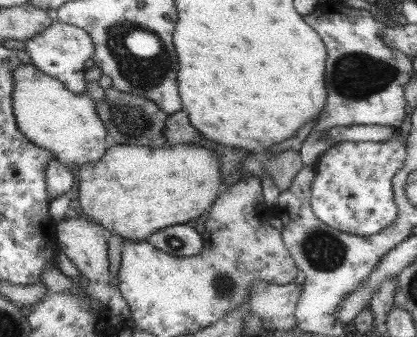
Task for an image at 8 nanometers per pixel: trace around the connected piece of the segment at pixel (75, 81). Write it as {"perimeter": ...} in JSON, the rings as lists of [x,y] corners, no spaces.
{"perimeter":[[[55,20],[42,33],[25,41],[25,48],[32,64],[43,73],[51,75],[67,86],[73,93],[86,92],[86,63],[95,54],[95,44],[91,35],[81,27]]]}

